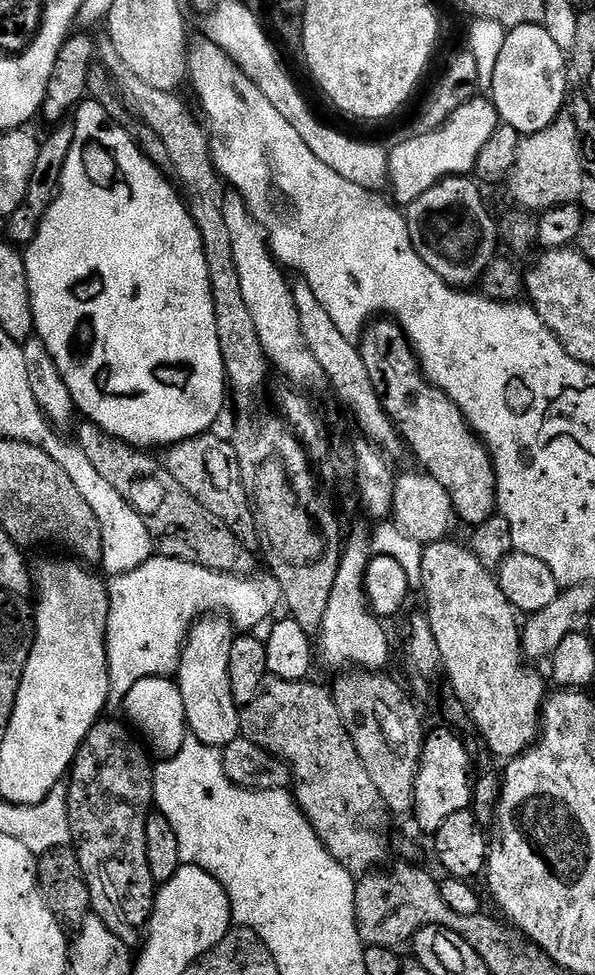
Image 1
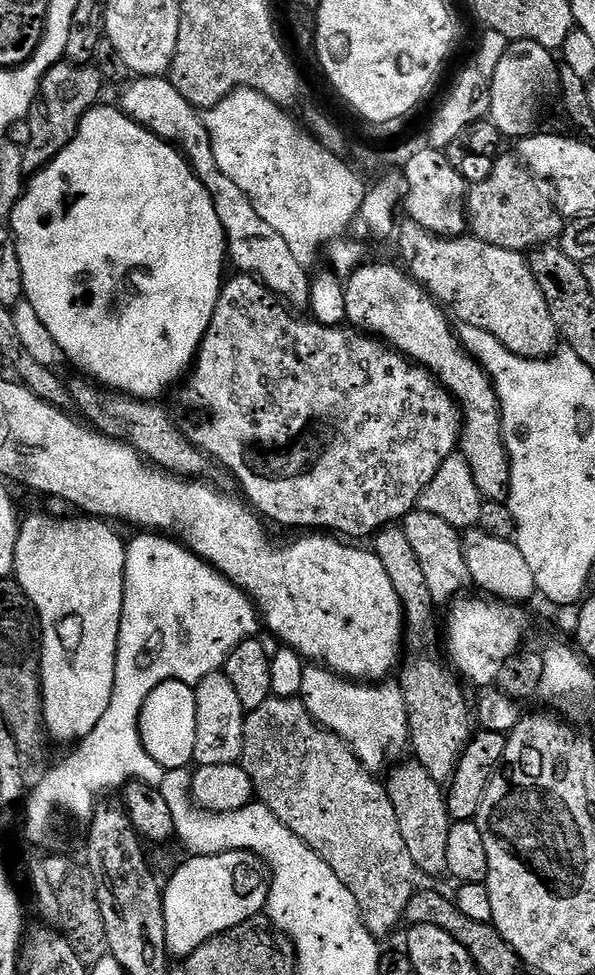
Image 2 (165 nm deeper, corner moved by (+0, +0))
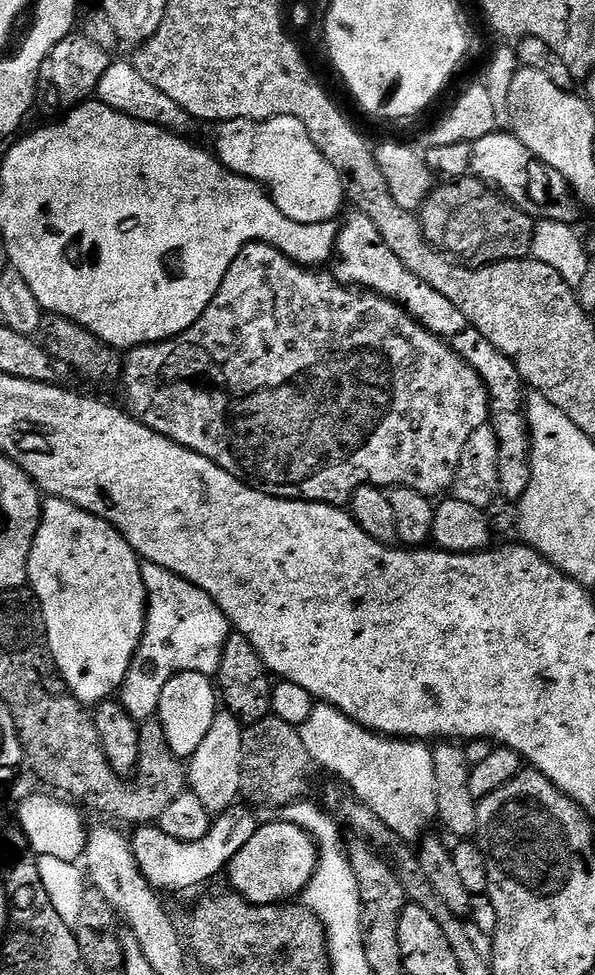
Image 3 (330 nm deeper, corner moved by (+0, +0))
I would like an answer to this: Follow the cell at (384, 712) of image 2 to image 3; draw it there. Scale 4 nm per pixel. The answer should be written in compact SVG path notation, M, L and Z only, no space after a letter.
M319 702L310 710L310 718L298 727L313 765L325 768L332 775L329 777L343 782L401 841L419 841L429 831L428 824L437 823L434 758L427 743L371 732L334 706Z

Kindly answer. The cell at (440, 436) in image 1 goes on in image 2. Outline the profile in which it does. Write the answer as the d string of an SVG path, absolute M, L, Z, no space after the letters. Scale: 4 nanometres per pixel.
M380 260L368 263L353 268L344 284L345 321L356 331L383 340L395 352L401 352L406 359L422 365L456 399L460 413L464 415L459 455L470 462L474 486L478 486L485 501L505 503L510 494L510 462L500 429L500 403L491 378L475 356L460 345L449 313L403 267L395 268Z

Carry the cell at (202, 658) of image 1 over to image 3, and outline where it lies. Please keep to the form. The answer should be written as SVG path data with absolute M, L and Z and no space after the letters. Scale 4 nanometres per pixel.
M227 710L217 711L206 738L203 738L191 759L187 761L188 788L198 798L202 798L209 814L225 812L241 799L244 729L245 725L238 718L234 718L234 714Z

